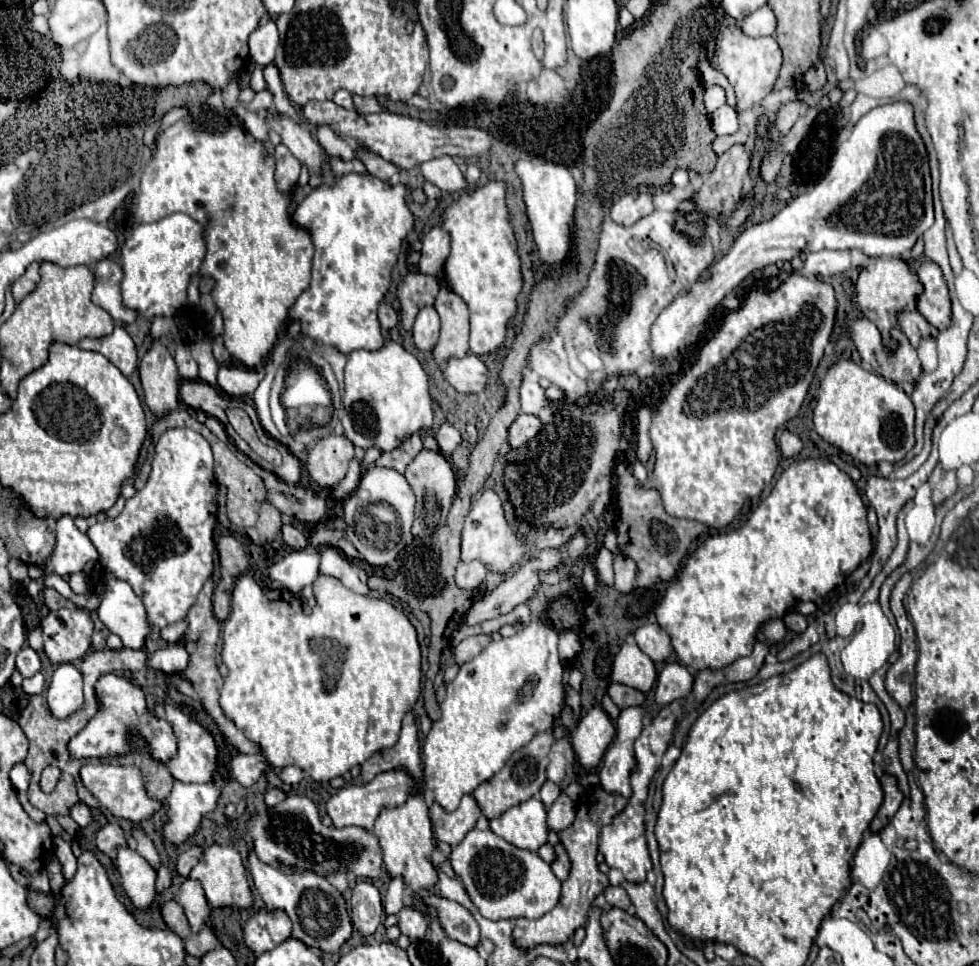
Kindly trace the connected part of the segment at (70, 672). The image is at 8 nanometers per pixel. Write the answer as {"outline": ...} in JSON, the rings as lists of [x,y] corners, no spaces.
{"outline":[[[61,664],[47,690],[47,704],[53,716],[67,718],[83,704],[83,674],[73,664]]]}

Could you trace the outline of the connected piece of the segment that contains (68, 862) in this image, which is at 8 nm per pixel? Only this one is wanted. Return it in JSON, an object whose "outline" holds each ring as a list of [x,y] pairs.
{"outline":[[[57,836],[57,838],[55,838],[55,848],[59,850],[59,856],[57,856],[57,858],[59,858],[63,870],[67,870],[65,882],[71,882],[73,876],[75,876],[75,870],[77,870],[77,860],[75,860],[75,856],[73,856],[73,852],[71,852],[71,846],[69,846],[61,836]]]}

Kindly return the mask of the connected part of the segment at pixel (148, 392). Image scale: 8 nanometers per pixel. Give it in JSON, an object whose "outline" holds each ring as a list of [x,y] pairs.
{"outline":[[[155,342],[139,362],[145,404],[157,418],[179,408],[179,376],[173,356],[161,342]]]}

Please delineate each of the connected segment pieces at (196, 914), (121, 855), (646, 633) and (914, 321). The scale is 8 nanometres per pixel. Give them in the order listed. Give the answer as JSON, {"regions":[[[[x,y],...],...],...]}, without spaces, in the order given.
{"regions":[[[[187,878],[181,884],[181,890],[179,890],[177,898],[179,898],[179,904],[185,910],[185,916],[189,918],[189,924],[191,924],[193,932],[199,932],[203,926],[207,926],[211,906],[207,904],[205,892],[203,892],[203,888],[201,888],[201,884],[197,880]]],[[[117,848],[117,868],[121,874],[121,884],[131,902],[141,910],[149,908],[159,896],[155,888],[155,868],[131,848]]],[[[643,624],[641,628],[635,630],[633,636],[635,636],[637,646],[653,662],[665,662],[671,656],[671,640],[659,624]]],[[[915,310],[915,312],[901,312],[899,328],[909,338],[909,342],[919,348],[921,338],[933,338],[933,326]]]]}

